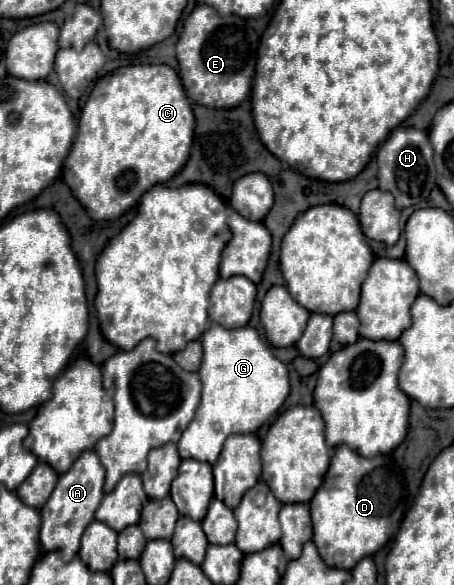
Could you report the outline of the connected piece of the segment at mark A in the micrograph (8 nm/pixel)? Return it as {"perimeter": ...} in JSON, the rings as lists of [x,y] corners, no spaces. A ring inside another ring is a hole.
{"perimeter":[[[85,451],[67,473],[59,475],[51,497],[41,509],[41,545],[45,551],[63,551],[65,555],[77,555],[81,535],[93,521],[95,511],[103,499],[103,481],[105,469],[95,451]]]}

